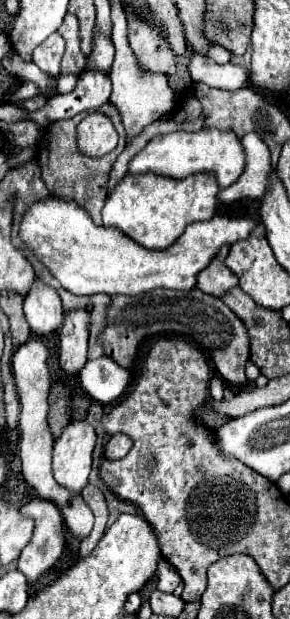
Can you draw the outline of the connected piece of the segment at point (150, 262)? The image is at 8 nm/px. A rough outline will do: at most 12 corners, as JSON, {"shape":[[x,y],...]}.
{"shape":[[39,199],[19,237],[73,295],[191,291],[257,221],[215,215],[165,251]]}

